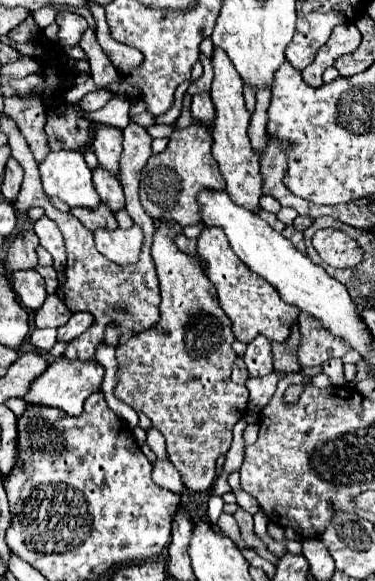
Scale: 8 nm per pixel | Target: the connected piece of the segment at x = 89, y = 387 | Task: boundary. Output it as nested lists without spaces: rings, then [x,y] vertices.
[[[57,357],[43,375],[35,379],[27,395],[23,397],[27,403],[37,403],[37,405],[49,405],[49,407],[59,407],[69,415],[79,415],[83,411],[83,405],[89,395],[101,391],[101,383],[105,377],[105,367],[101,367],[97,361],[81,361],[81,359],[65,359]]]

